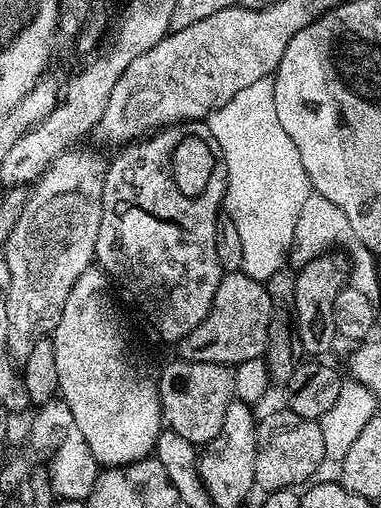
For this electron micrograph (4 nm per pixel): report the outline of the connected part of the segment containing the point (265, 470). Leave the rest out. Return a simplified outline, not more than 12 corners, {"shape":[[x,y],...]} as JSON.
{"shape":[[271,411],[256,429],[255,487],[295,489],[324,466],[314,419]]}

